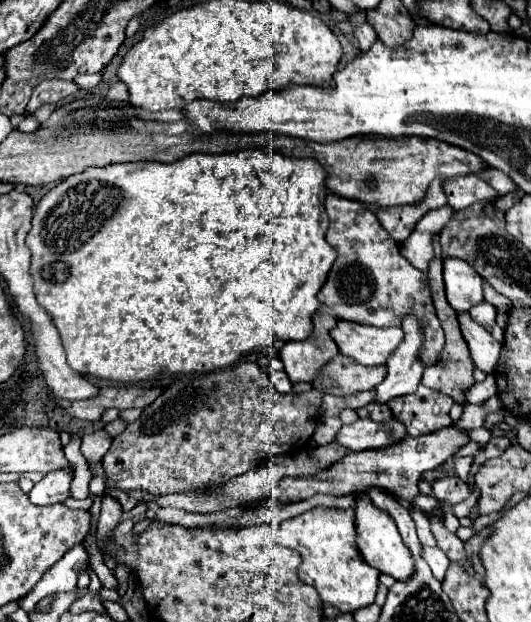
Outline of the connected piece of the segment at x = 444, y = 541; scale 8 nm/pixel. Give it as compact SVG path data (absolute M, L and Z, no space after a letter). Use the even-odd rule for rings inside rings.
M440 508L434 510L434 518L432 518L432 532L438 540L438 548L450 558L450 560L464 560L464 546L462 546L462 540L456 536L456 534L450 534L446 528L444 528L444 522L438 518L440 514Z

